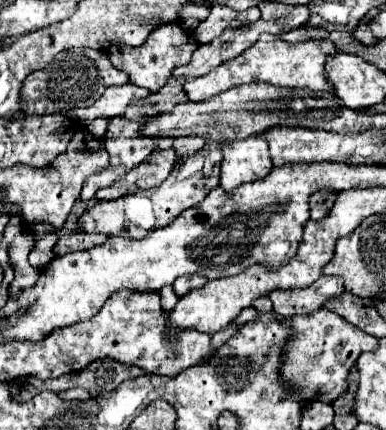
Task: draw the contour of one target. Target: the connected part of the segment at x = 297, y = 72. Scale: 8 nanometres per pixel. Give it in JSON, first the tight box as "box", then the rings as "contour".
{"box":[184,33,336,101],"contour":[[[262,33],[262,37],[246,51],[242,51],[238,57],[218,65],[208,75],[188,79],[184,83],[184,93],[188,95],[188,101],[206,101],[230,87],[238,87],[244,83],[260,83],[266,81],[274,87],[308,87],[313,91],[328,91],[334,93],[332,85],[326,79],[324,63],[326,57],[336,53],[336,45],[332,41],[302,41],[302,43],[286,43],[278,35]]]}

